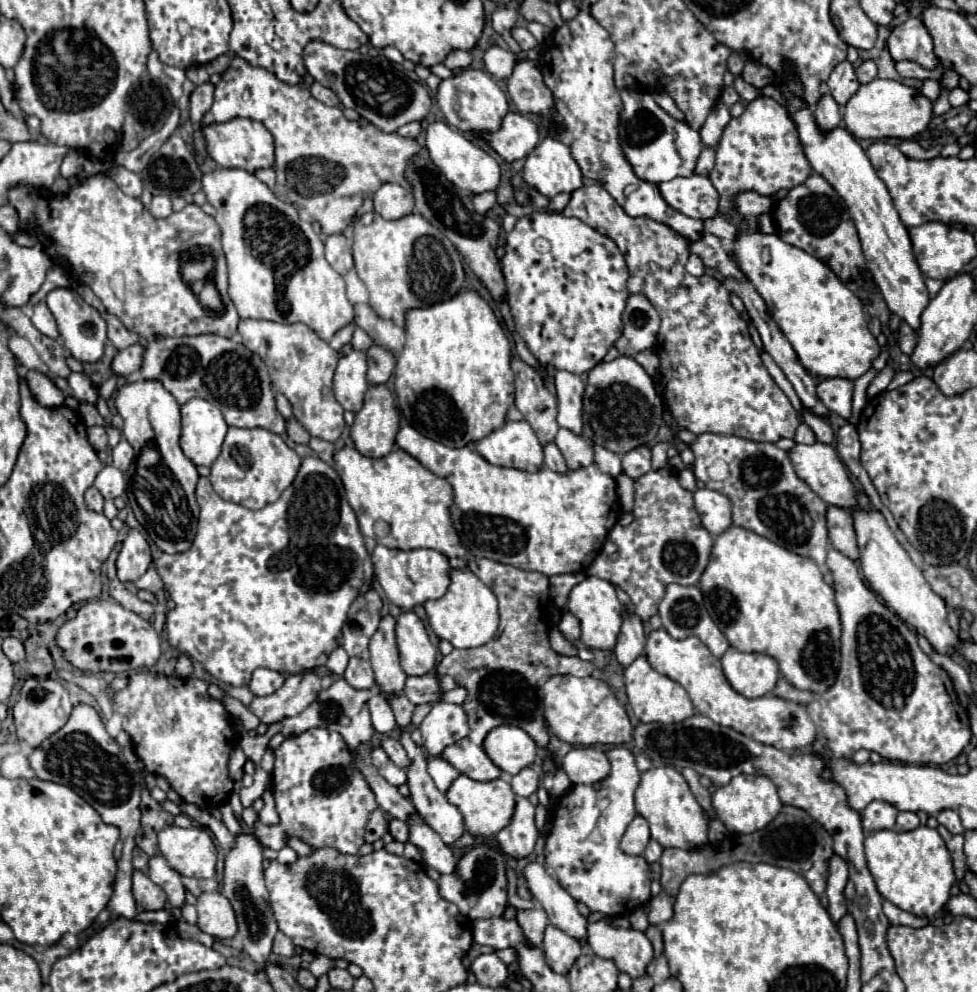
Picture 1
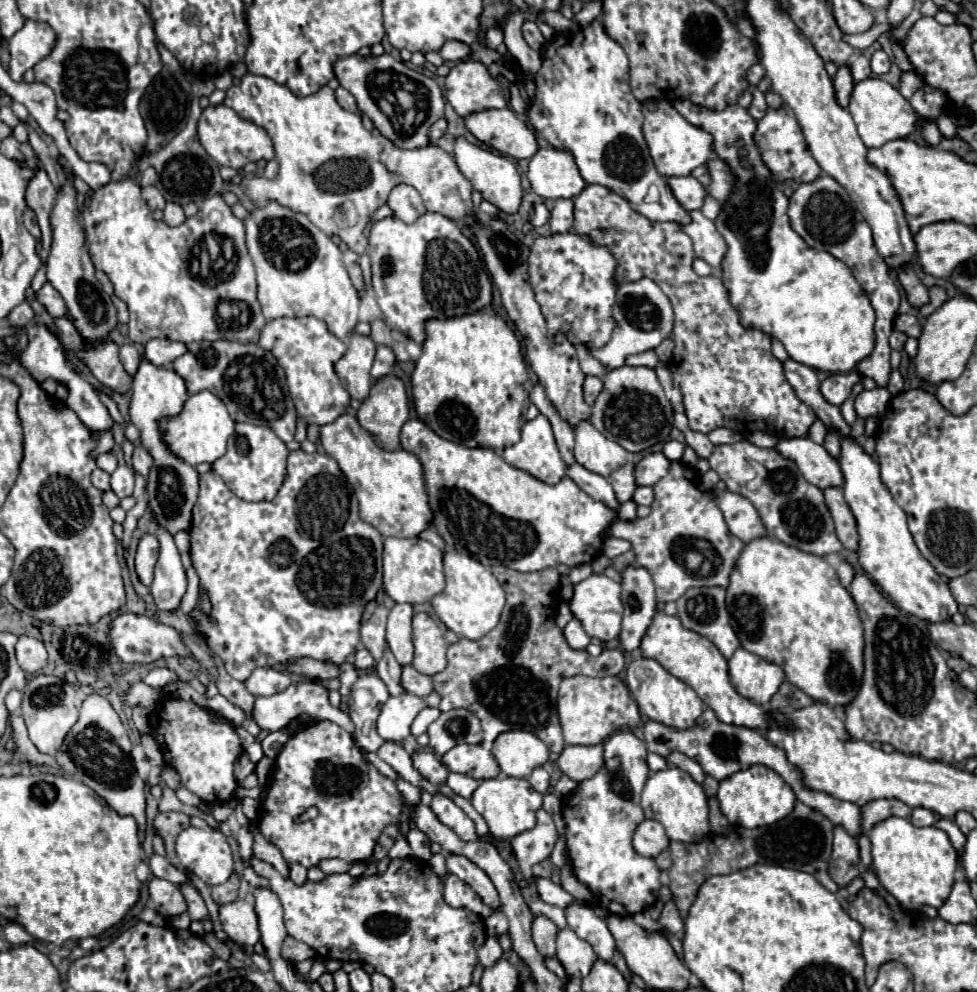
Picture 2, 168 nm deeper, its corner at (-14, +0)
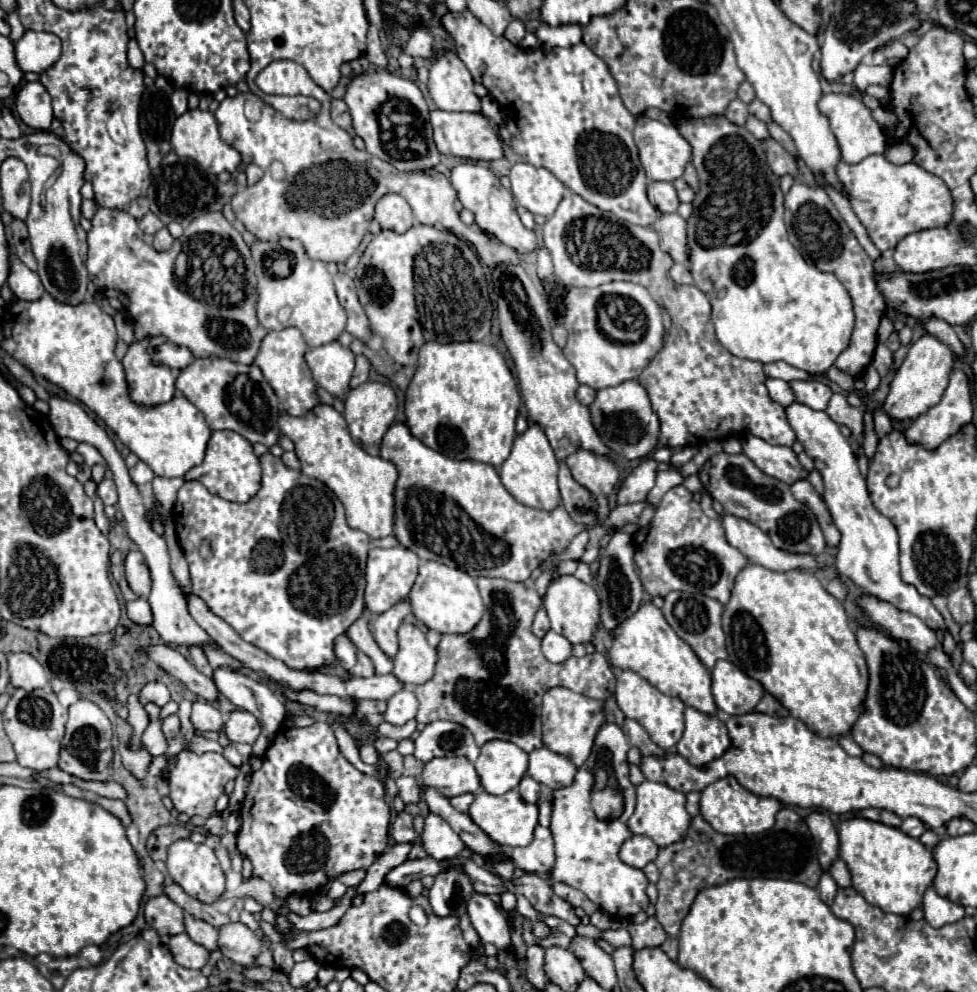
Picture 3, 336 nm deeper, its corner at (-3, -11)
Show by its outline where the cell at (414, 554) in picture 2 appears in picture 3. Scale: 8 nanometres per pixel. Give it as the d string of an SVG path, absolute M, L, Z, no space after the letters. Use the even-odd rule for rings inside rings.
M371 548L369 560L367 560L367 588L365 588L365 604L373 614L381 614L393 604L399 604L401 600L409 598L409 592L417 580L417 568L419 568L419 556L415 552L409 552L409 548Z

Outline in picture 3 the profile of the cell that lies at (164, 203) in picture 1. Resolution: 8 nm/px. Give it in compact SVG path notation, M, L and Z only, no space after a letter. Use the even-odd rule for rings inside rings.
M161 228L159 232L155 232L153 238L155 238L155 240L153 240L153 246L155 246L157 250L169 250L169 248L173 246L173 236L169 234L167 228Z

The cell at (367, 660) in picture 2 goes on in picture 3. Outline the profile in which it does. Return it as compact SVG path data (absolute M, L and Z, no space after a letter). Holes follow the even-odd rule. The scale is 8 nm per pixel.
M343 634L337 638L335 642L335 654L337 654L337 662L345 668L345 670L351 670L357 662L355 658L355 646L353 642L349 642L349 638Z

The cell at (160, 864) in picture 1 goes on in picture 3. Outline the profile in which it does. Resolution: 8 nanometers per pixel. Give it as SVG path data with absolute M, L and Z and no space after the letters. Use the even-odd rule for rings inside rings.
M185 914L185 932L189 934L193 942L205 946L209 952L217 950L217 928L215 926Z

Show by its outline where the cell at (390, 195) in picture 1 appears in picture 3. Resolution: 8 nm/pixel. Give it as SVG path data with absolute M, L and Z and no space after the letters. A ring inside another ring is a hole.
M385 194L375 204L375 220L383 230L393 230L397 234L407 232L413 226L411 208L399 194Z

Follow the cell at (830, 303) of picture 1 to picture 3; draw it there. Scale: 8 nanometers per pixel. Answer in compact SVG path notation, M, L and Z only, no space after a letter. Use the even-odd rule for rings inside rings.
M725 116L683 118L677 120L677 128L693 148L693 166L701 180L701 192L695 196L693 214L687 220L691 248L689 270L695 286L705 292L713 306L711 316L719 342L737 358L763 364L783 360L809 374L825 374L849 346L855 324L851 296L837 276L807 264L787 240L783 192L779 188L779 176L775 176L767 164L763 144Z

